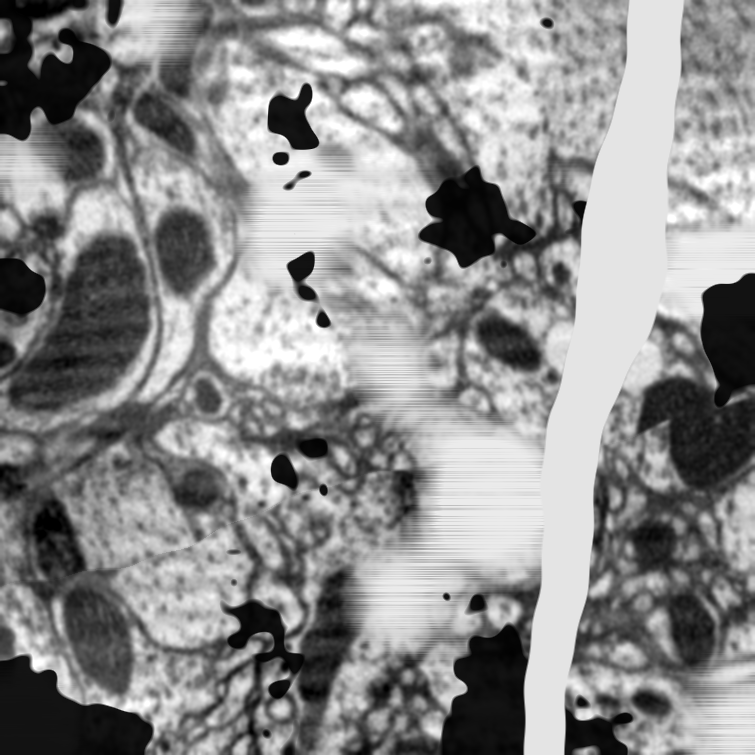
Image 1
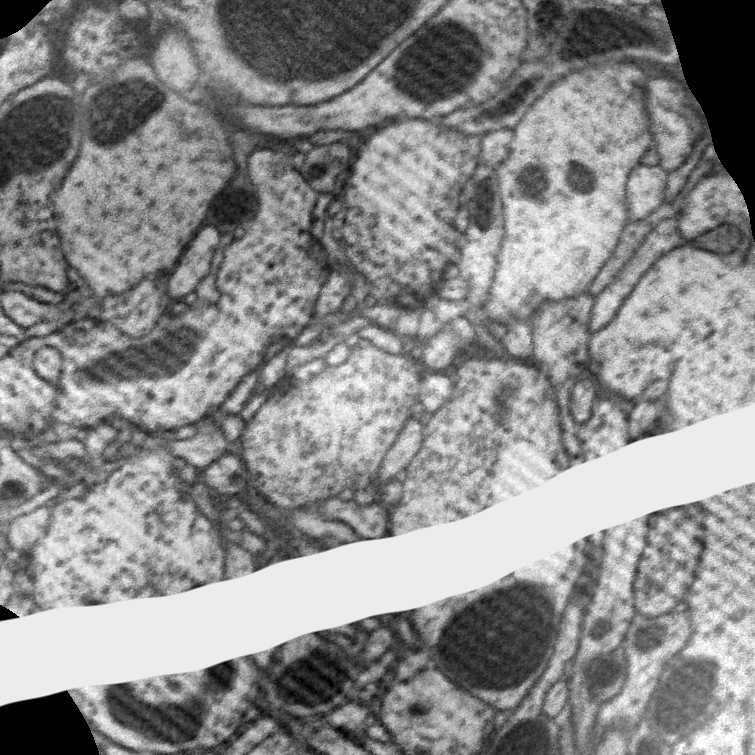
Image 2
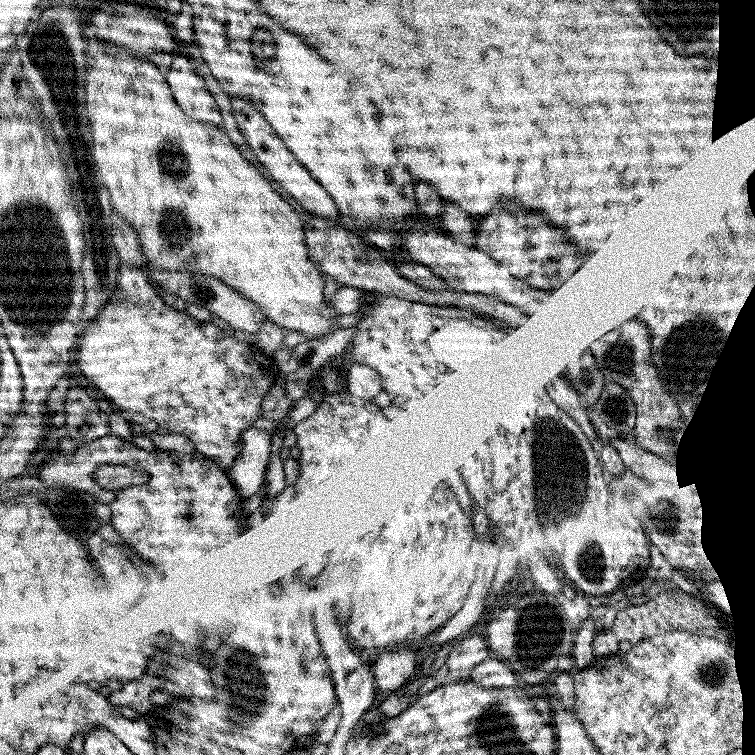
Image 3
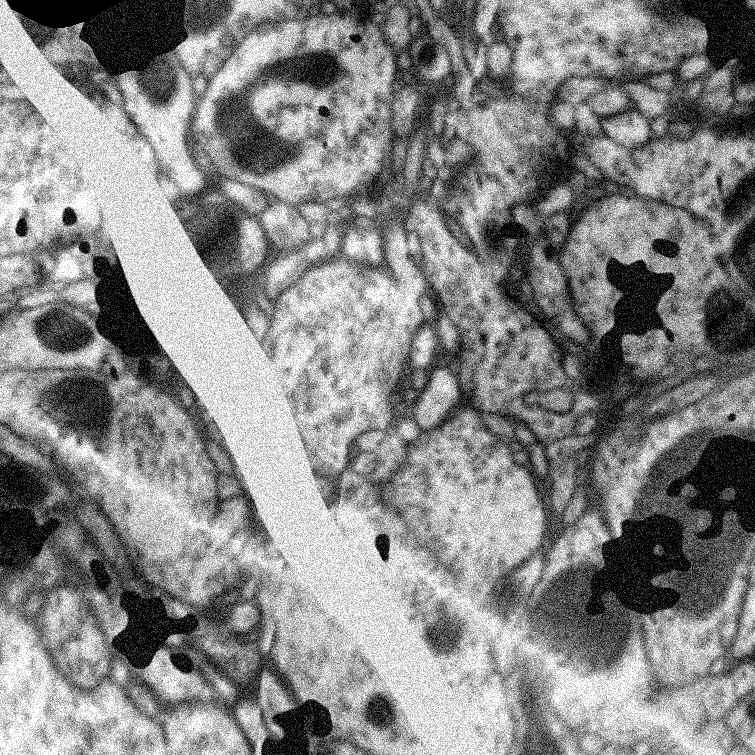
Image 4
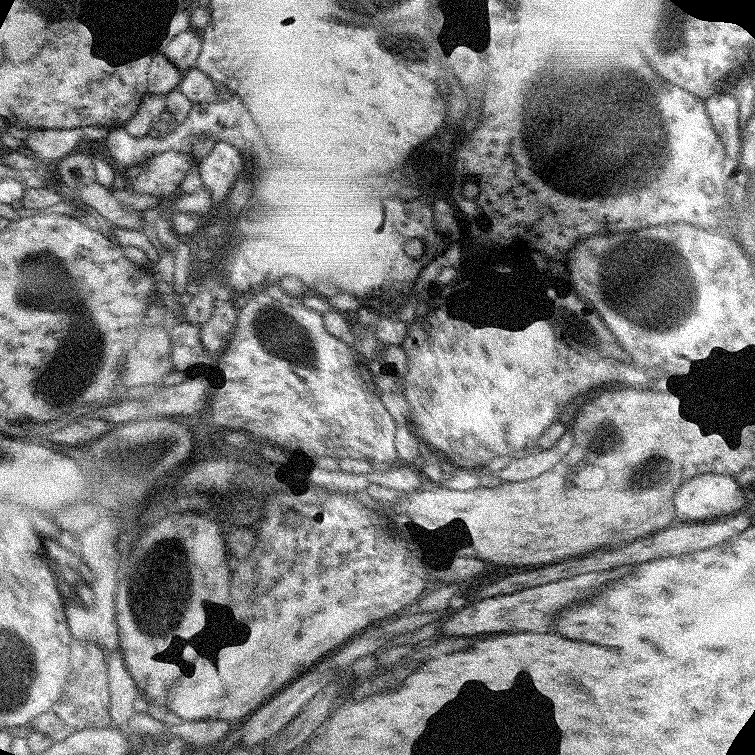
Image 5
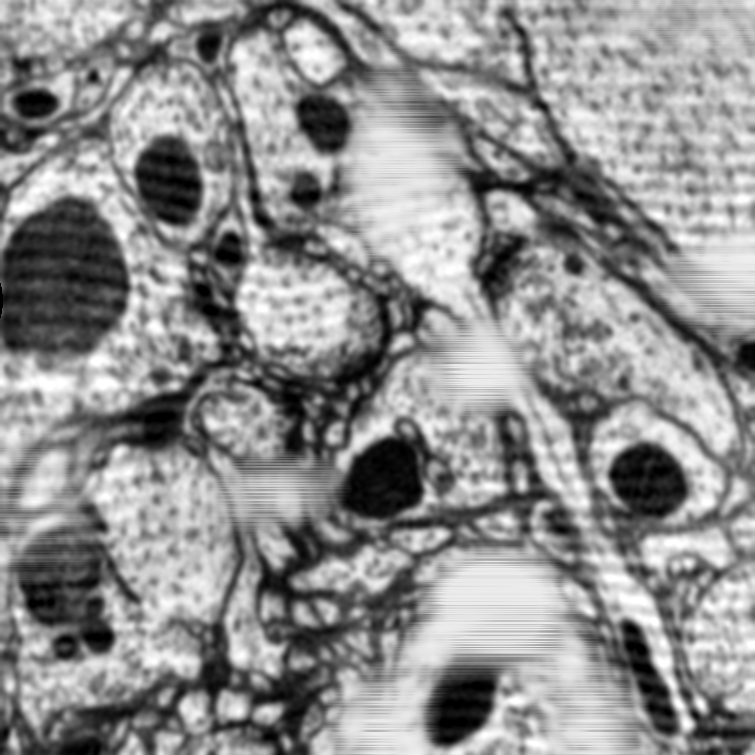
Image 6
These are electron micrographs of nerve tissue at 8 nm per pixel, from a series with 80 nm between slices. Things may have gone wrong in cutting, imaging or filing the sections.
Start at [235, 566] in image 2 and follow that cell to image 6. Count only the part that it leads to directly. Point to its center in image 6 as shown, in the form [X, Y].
[580, 596]

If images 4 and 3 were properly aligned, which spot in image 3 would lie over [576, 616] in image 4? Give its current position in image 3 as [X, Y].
[38, 275]

